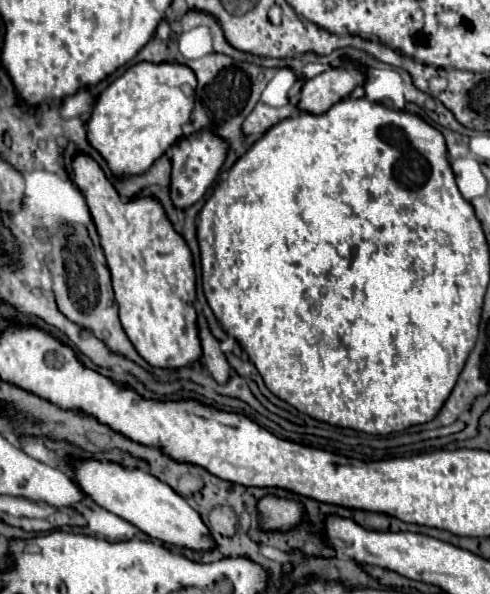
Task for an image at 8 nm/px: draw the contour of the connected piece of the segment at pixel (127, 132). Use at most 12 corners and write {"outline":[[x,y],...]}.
{"outline":[[134,64],[86,130],[114,176],[144,174],[182,136],[196,76]]}

